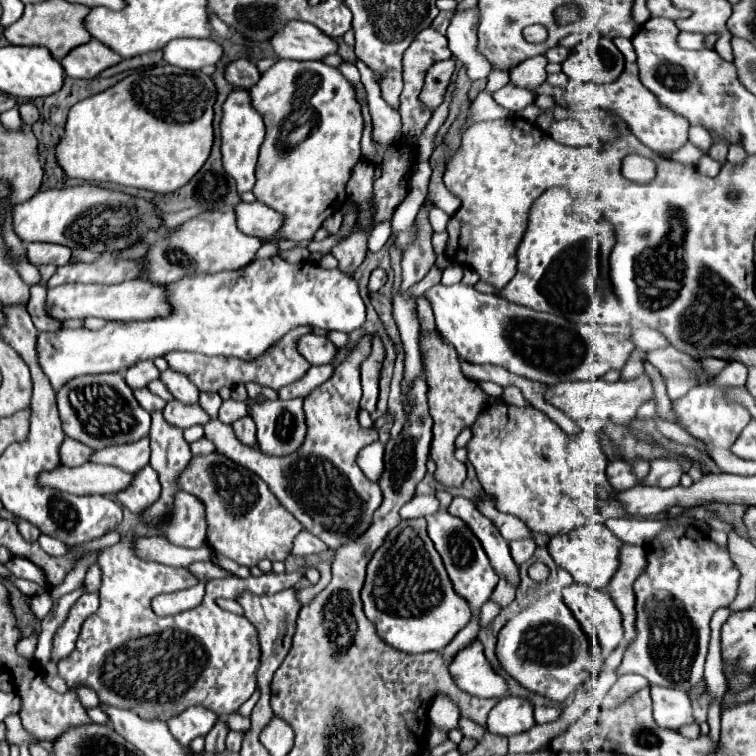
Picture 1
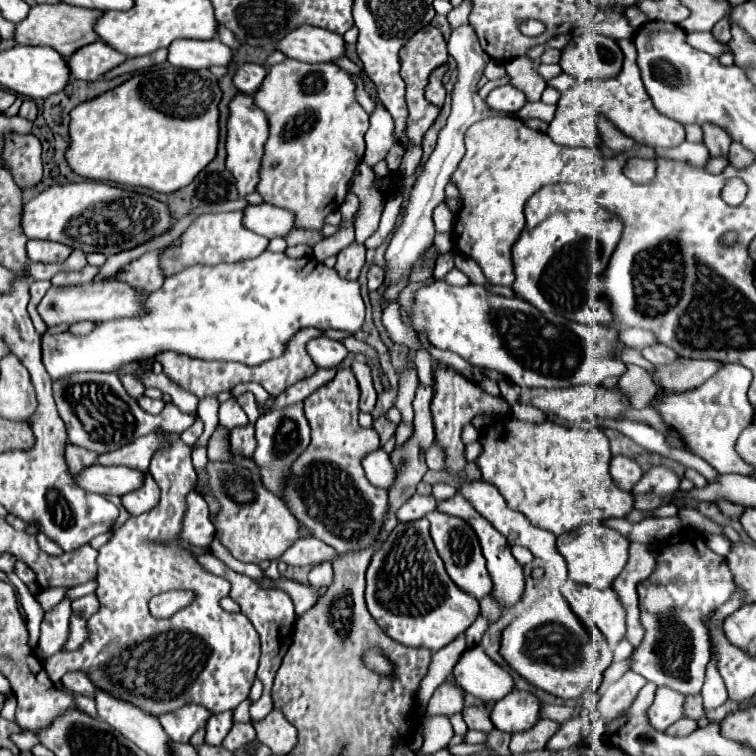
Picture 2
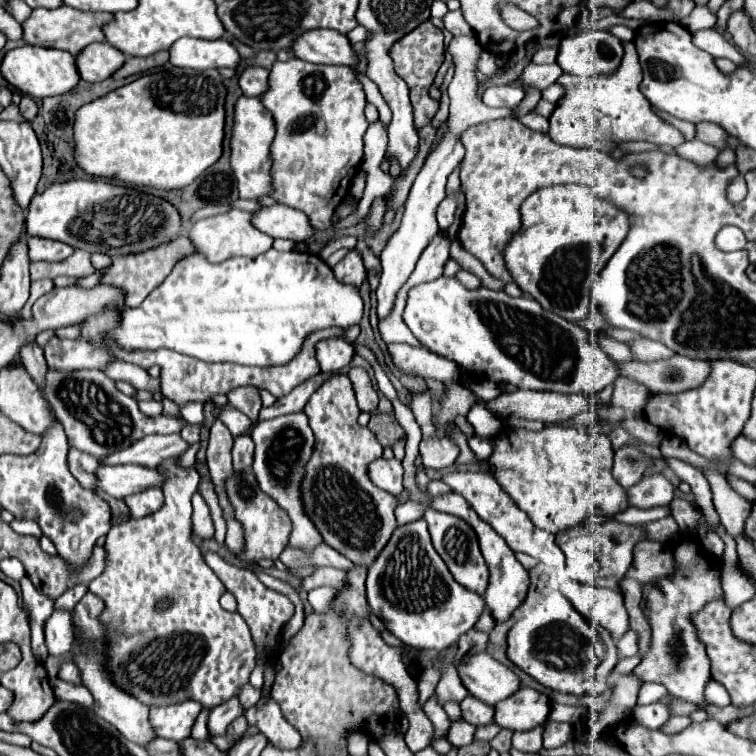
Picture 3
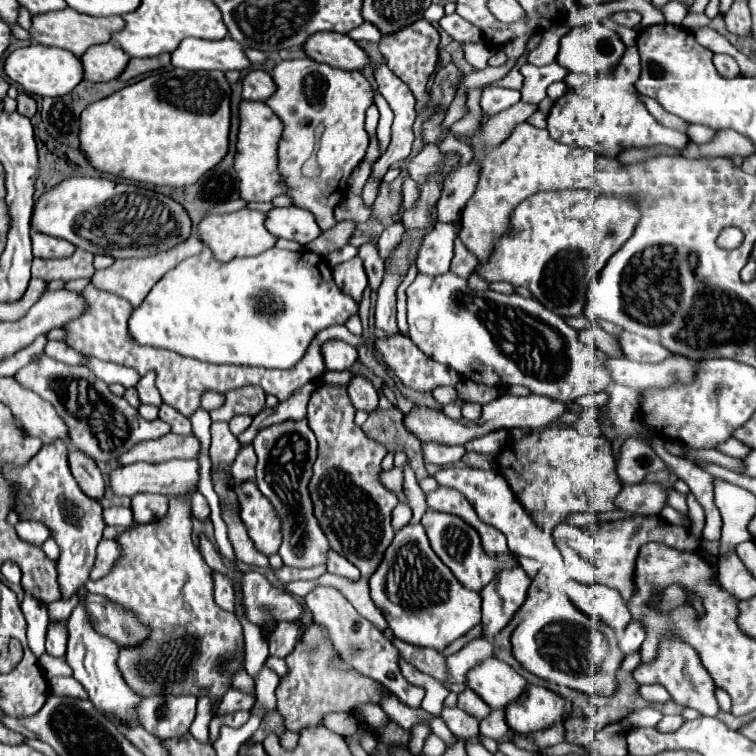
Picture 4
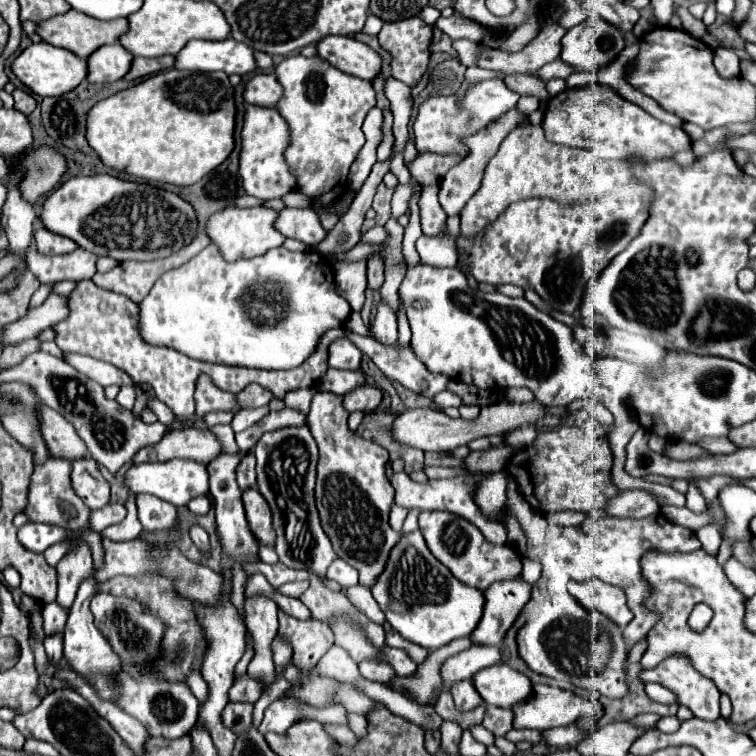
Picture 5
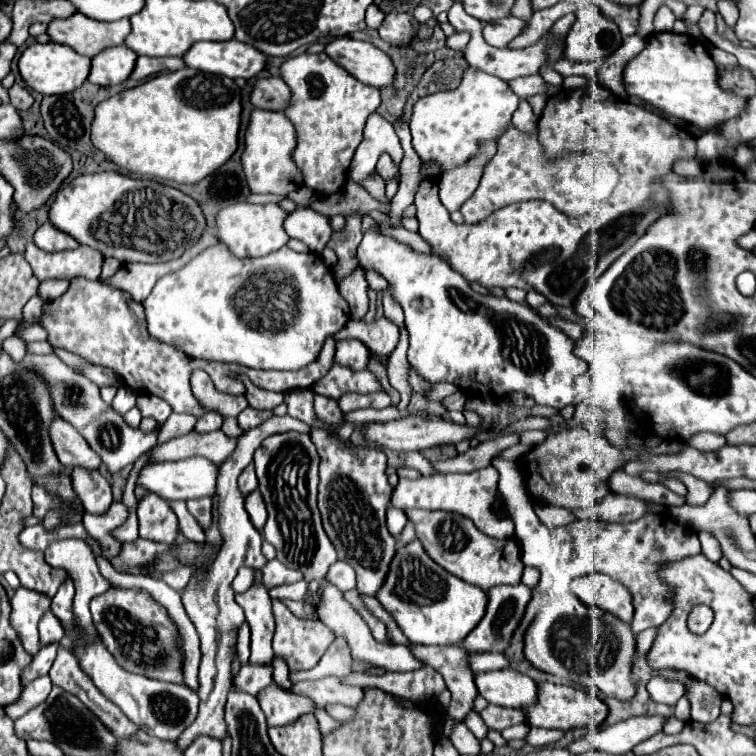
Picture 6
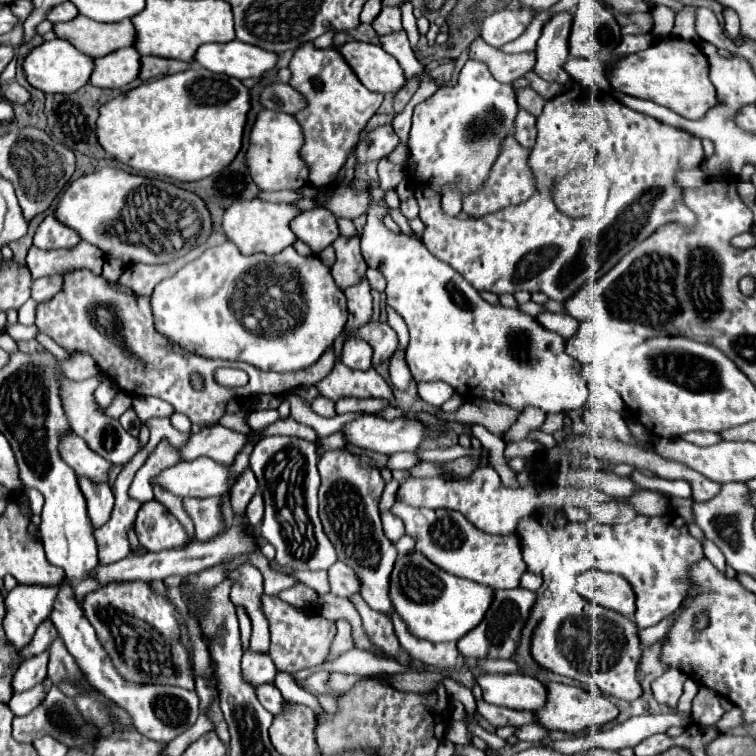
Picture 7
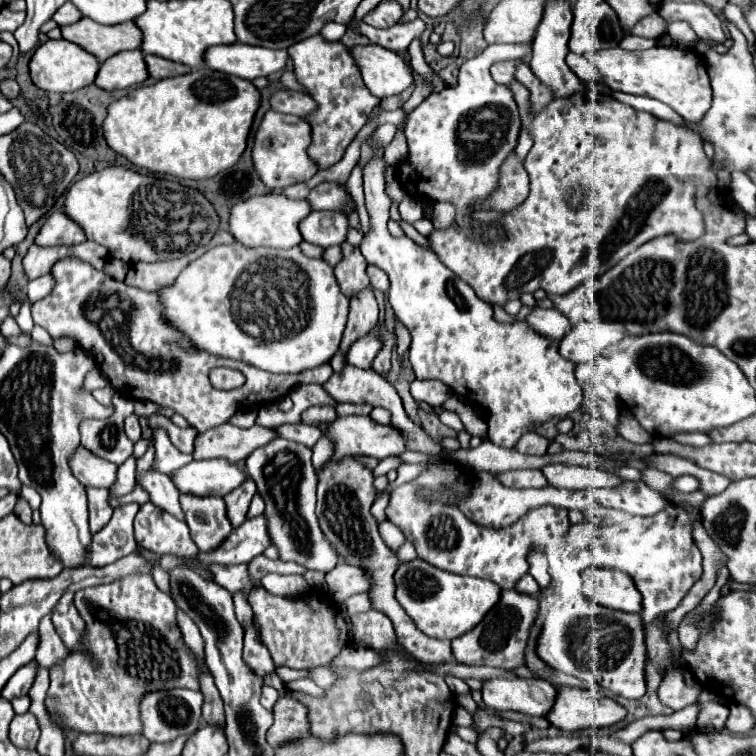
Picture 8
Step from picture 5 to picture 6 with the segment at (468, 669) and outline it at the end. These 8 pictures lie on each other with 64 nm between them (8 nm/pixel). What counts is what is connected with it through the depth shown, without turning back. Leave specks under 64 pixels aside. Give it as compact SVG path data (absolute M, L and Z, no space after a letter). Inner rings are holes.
M492 652L470 654L470 656L468 656L468 664L470 664L472 670L476 670L474 674L488 672L488 670L502 670L502 668L508 668L506 656L504 656L504 654L492 654Z

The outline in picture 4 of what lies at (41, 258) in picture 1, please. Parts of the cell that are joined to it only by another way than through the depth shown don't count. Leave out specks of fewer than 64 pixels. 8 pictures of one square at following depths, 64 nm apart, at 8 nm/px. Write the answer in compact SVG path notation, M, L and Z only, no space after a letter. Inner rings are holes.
M32 232L32 250L36 258L64 258L70 256L76 246L68 244L68 240L62 238L54 238L42 232Z

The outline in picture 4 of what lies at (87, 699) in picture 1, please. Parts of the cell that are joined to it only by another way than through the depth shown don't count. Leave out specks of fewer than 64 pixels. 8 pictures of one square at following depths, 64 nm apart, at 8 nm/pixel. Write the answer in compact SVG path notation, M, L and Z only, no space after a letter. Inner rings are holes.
M50 654L38 656L38 668L40 668L40 672L46 678L52 678L52 676L70 676L72 674L72 670L68 668L64 658L54 658Z

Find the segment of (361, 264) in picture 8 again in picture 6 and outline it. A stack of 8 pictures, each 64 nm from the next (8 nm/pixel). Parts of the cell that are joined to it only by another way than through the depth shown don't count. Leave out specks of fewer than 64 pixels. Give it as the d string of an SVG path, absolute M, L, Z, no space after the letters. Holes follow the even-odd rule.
M348 216L346 218L346 228L344 232L336 232L336 236L332 236L332 240L328 242L328 248L332 248L338 256L338 264L334 266L334 276L336 280L340 280L342 276L350 274L352 270L356 270L358 258L356 258L356 248L362 240L362 230L360 230L360 216Z

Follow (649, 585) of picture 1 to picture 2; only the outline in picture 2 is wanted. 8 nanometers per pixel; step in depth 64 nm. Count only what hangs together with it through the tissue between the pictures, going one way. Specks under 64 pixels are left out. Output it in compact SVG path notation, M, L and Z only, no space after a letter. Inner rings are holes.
M684 530L670 540L666 540L658 552L658 564L656 572L640 584L640 620L646 628L646 636L642 640L642 646L634 650L632 654L632 670L640 676L644 676L648 682L654 682L656 686L672 688L684 696L696 696L700 694L700 688L704 684L704 672L710 662L710 642L708 642L708 630L704 626L704 618L708 612L722 606L730 594L734 592L734 576L728 568L728 562L724 556L714 554L706 542L704 536L692 530Z

